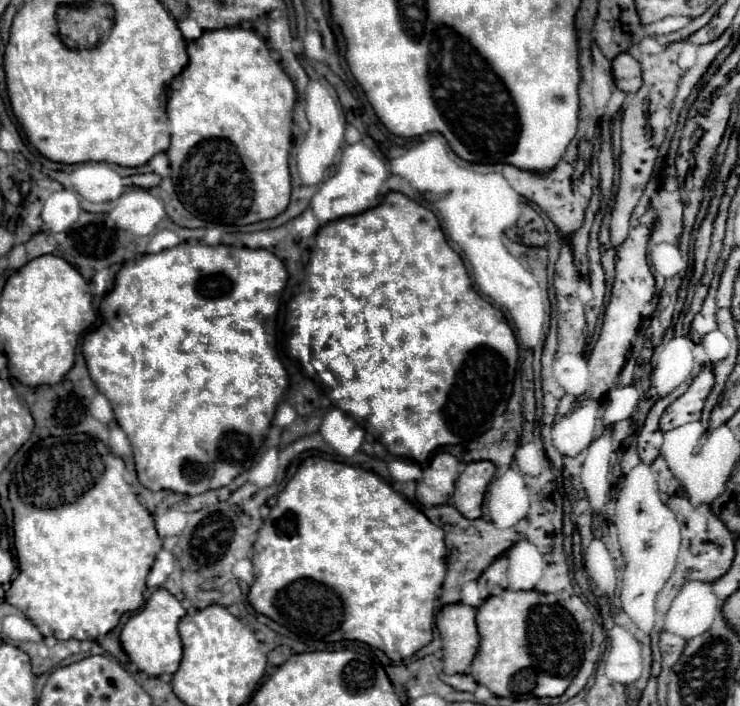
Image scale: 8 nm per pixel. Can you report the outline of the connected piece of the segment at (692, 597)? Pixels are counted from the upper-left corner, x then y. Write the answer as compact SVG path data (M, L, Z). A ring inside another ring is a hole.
M703 581L685 583L671 603L665 629L687 641L707 631L721 611L711 587L713 583Z

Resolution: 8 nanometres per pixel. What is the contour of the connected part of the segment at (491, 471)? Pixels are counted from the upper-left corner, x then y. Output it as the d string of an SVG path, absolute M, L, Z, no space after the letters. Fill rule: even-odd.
M491 461L467 463L465 471L459 475L453 495L453 505L467 519L481 517L481 503L485 497L487 483L495 475L495 465Z

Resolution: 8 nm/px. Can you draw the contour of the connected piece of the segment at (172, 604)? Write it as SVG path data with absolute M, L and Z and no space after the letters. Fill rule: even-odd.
M157 589L145 603L143 609L133 613L129 621L125 623L121 631L121 645L127 651L129 659L147 675L159 677L163 673L175 673L179 663L181 663L181 639L177 633L177 625L185 617L183 605L167 591L167 589Z

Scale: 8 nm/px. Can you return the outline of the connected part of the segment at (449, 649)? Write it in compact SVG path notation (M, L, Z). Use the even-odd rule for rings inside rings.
M461 603L443 607L437 615L437 629L443 639L445 673L469 673L471 659L479 649L475 609Z

